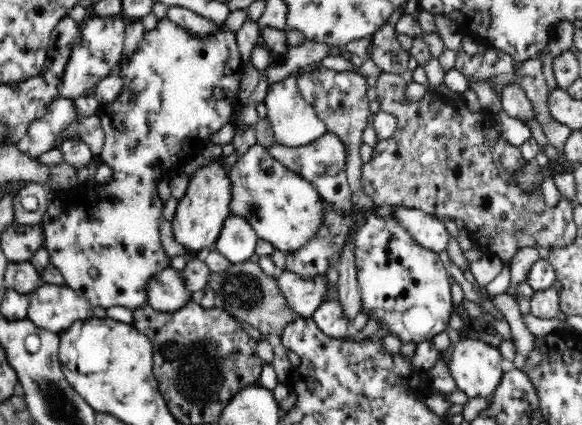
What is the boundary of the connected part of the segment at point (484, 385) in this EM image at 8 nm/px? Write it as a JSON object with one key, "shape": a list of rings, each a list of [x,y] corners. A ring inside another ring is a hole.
{"shape":[[[463,339],[456,343],[448,360],[450,374],[457,390],[464,392],[467,398],[488,398],[498,386],[503,370],[501,369],[501,353],[497,347],[481,341]]]}

